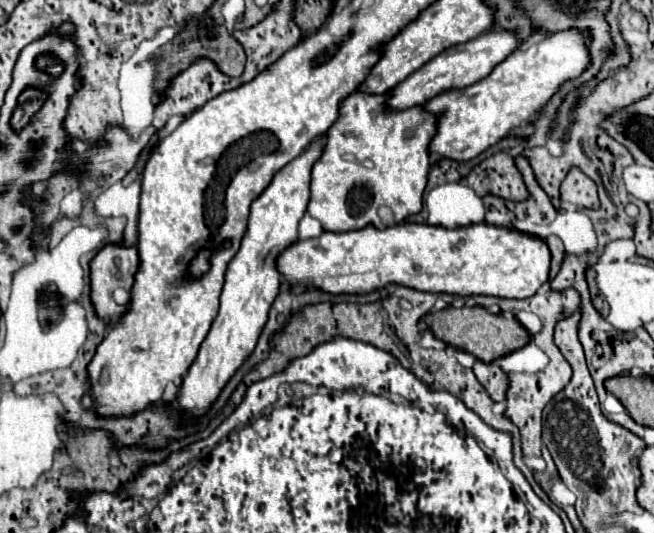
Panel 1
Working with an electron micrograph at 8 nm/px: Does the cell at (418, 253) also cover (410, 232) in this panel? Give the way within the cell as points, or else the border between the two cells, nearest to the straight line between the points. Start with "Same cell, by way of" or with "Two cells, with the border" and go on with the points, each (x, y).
Same cell, by way of (412, 244)

